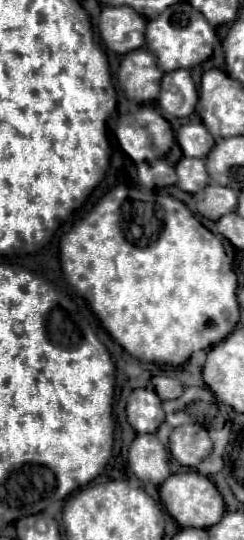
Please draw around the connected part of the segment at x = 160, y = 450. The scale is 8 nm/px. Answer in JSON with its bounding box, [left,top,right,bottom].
[128,434,168,486]

